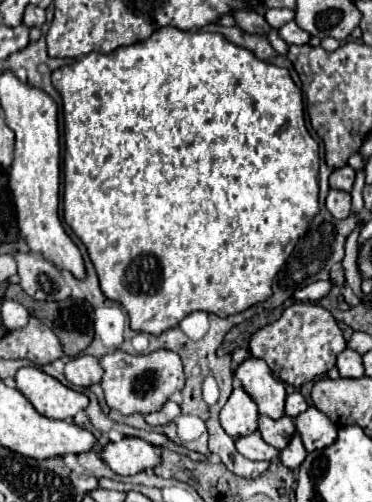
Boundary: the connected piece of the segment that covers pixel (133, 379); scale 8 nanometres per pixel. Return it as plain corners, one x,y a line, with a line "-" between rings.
160,349
160,351
148,353
148,355
138,355
138,365
132,365
132,355
124,353
124,351
114,351
106,357
102,357
100,365
104,369
102,389
104,389
108,407
120,411
122,415
134,415
134,413
146,415
144,419
148,425
168,425
180,415
180,405
174,401
168,401
174,391
180,391
184,387
182,361
180,361
178,353

